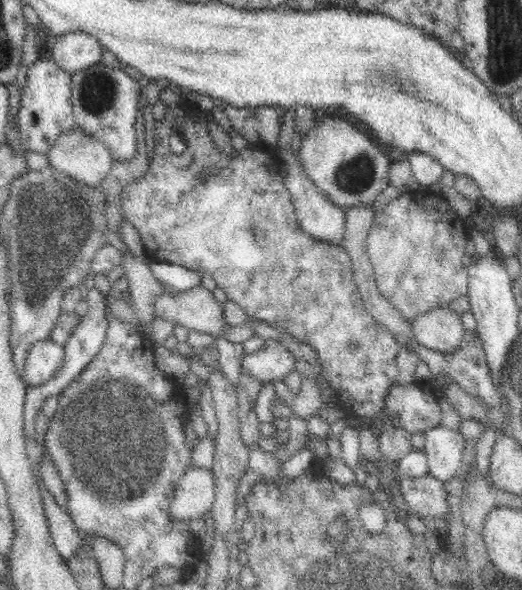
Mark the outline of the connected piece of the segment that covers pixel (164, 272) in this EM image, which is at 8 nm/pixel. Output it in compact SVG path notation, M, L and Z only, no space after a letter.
M153 259L149 260L148 263L154 277L161 283L168 283L168 285L174 287L174 292L183 293L200 290L200 287L203 287L203 279L199 272Z

